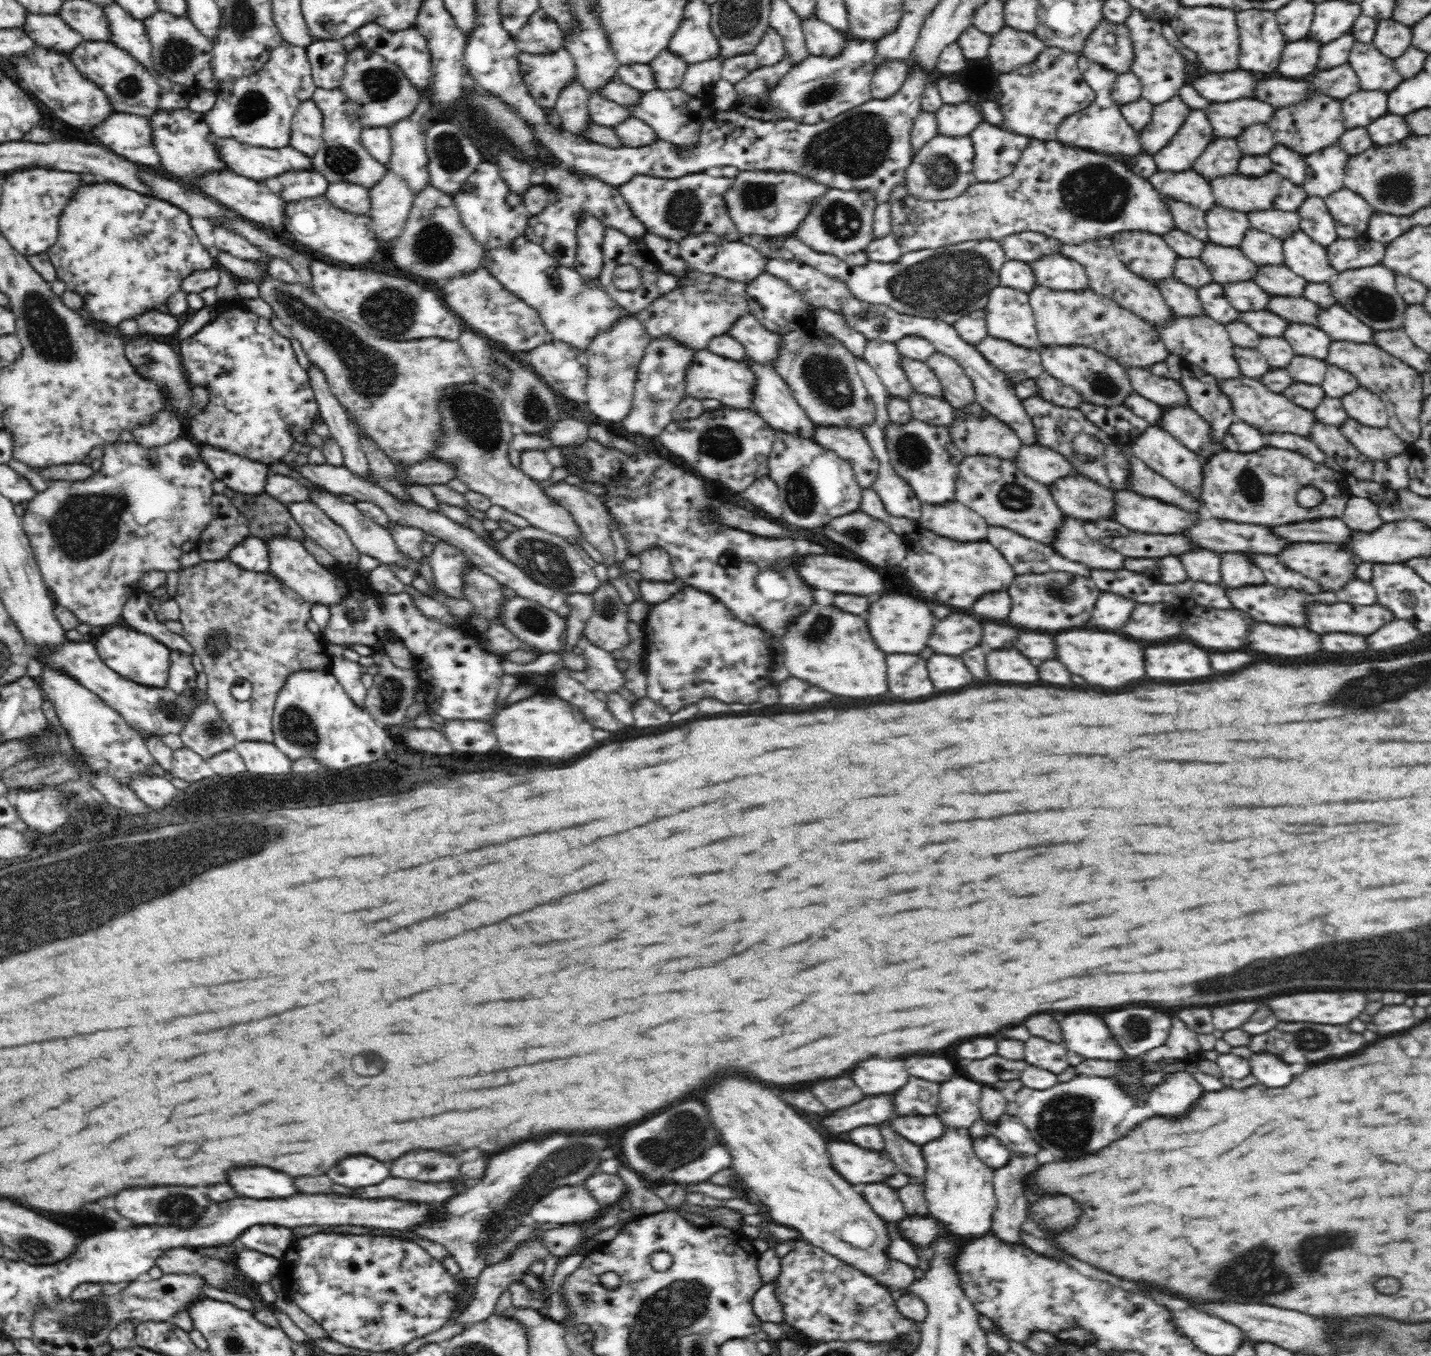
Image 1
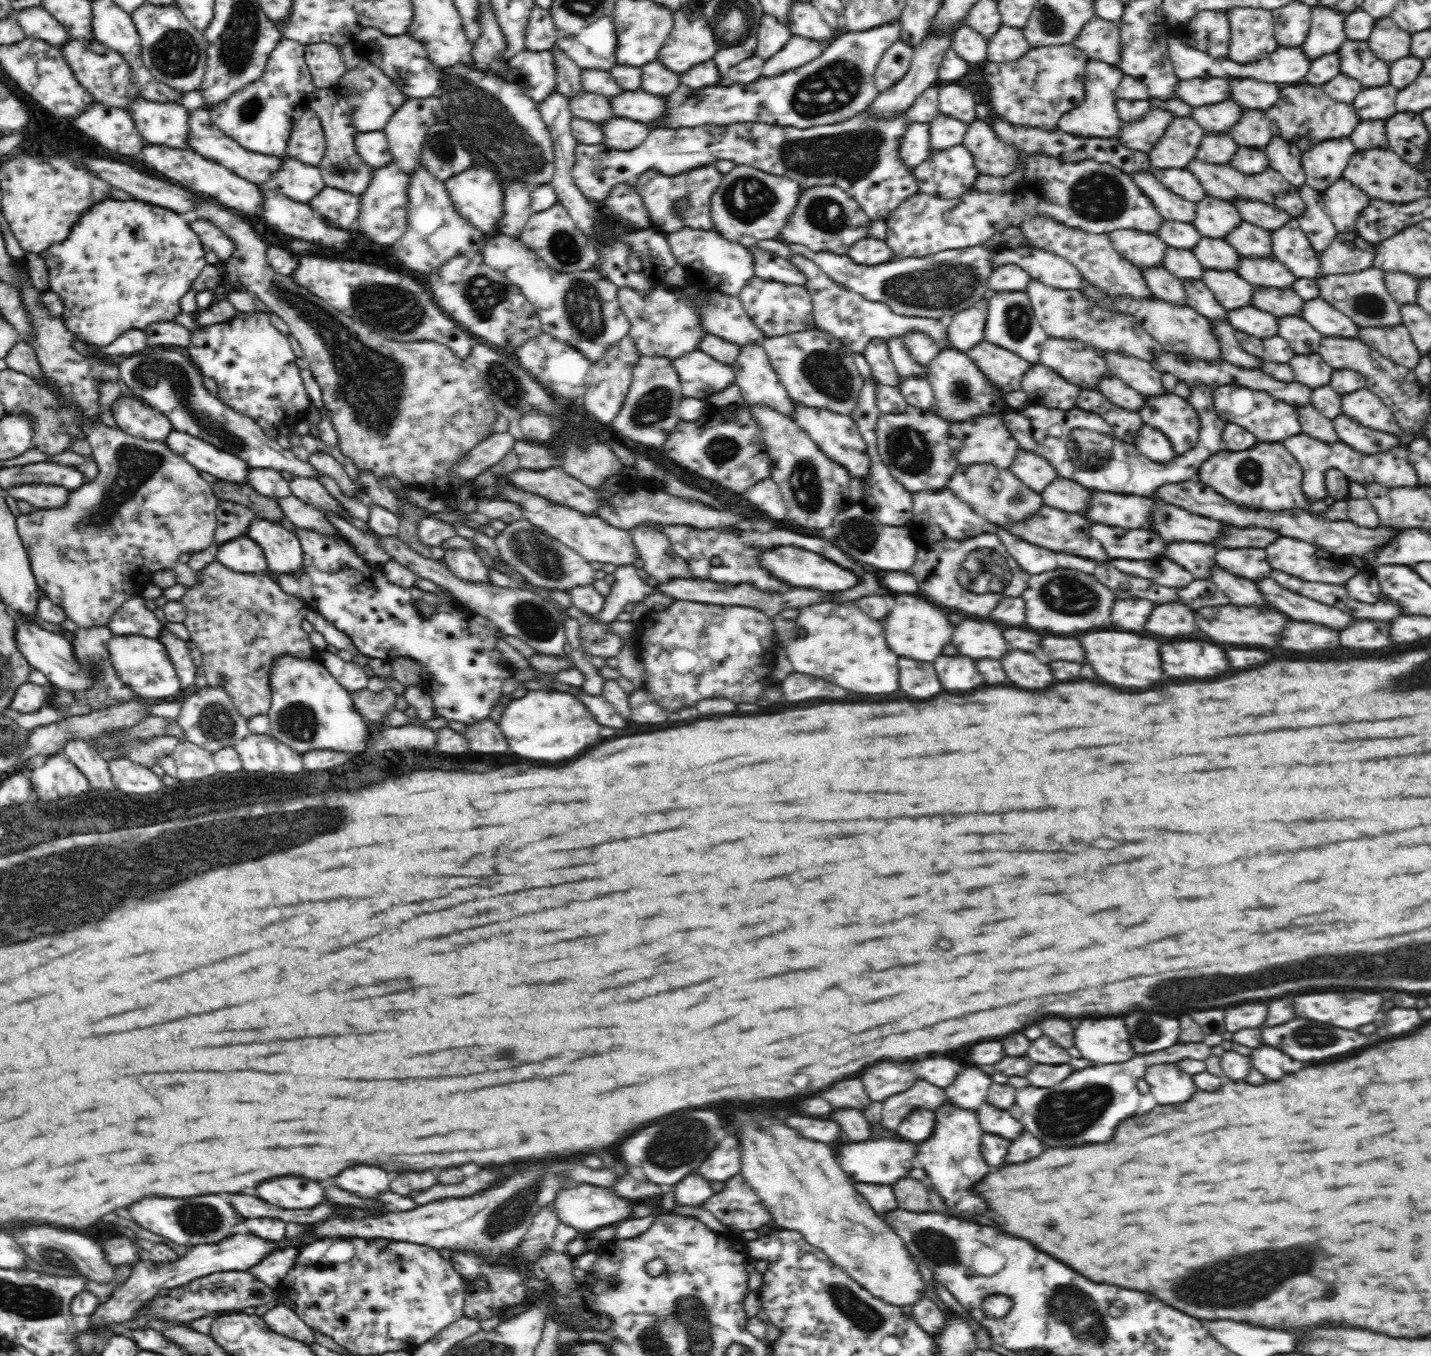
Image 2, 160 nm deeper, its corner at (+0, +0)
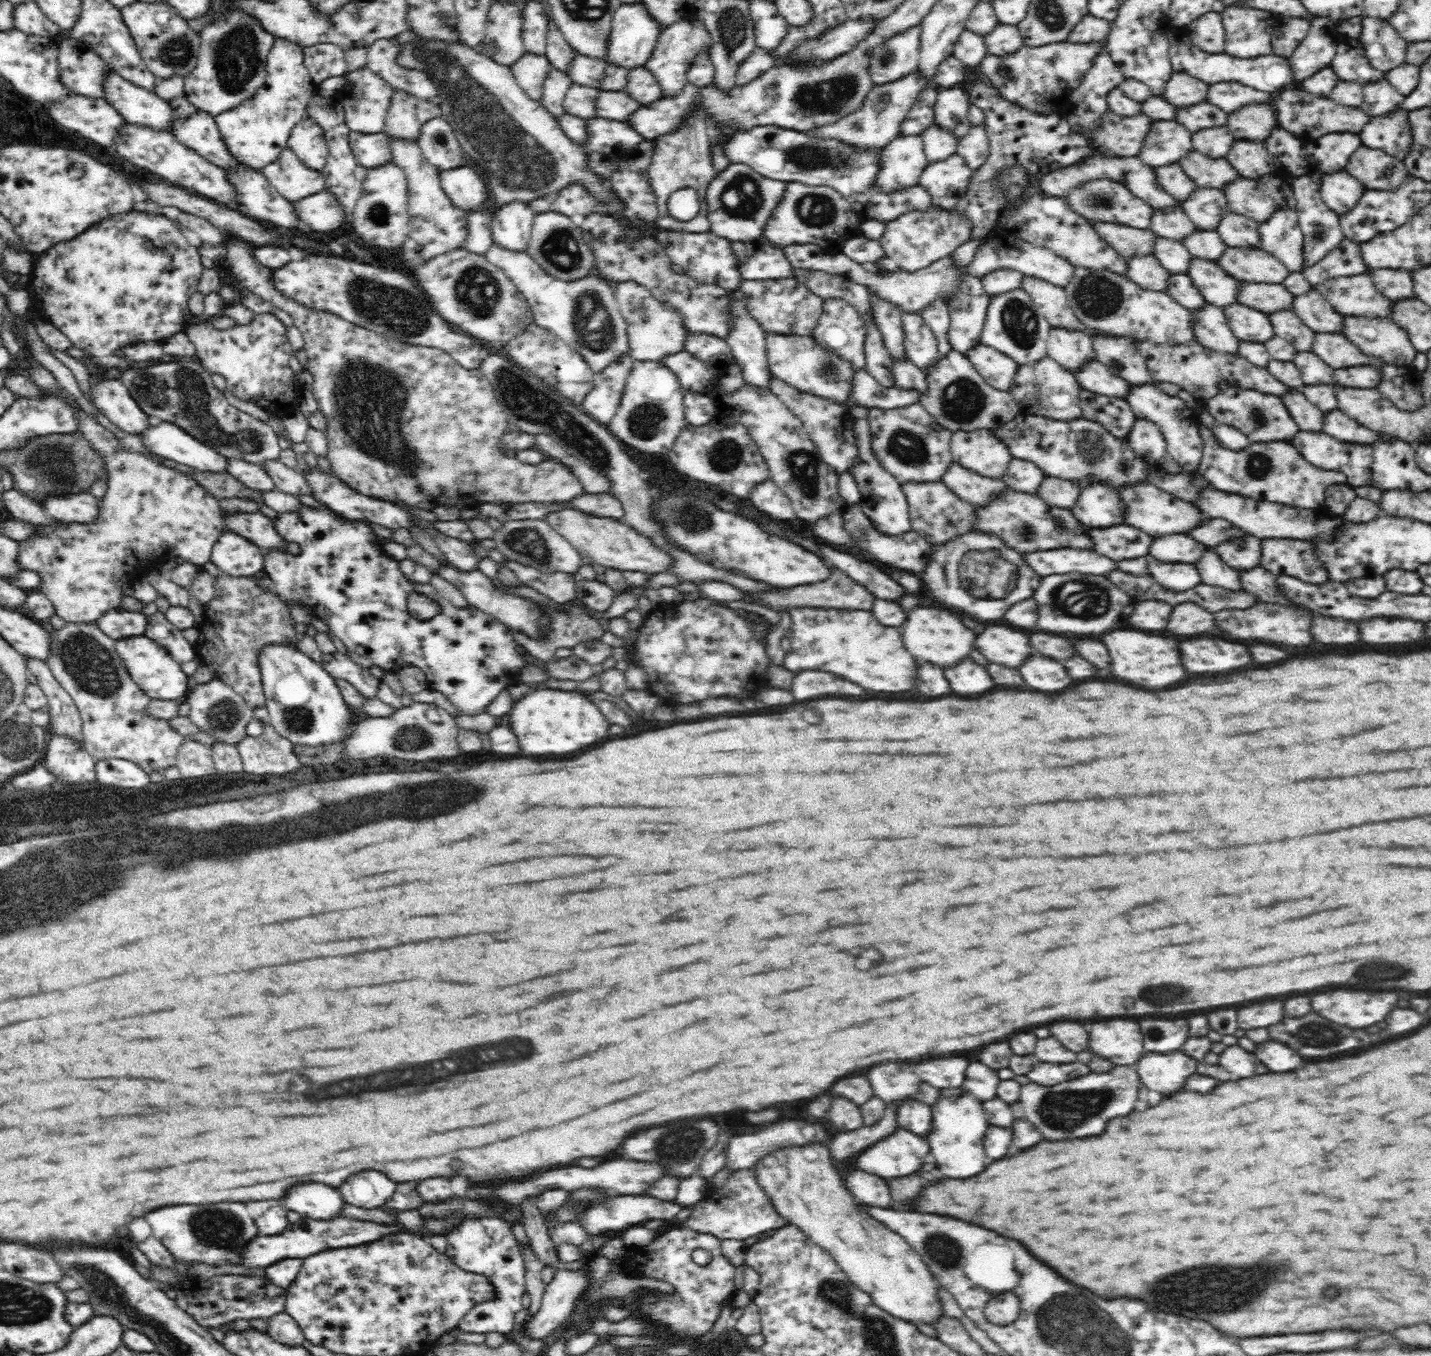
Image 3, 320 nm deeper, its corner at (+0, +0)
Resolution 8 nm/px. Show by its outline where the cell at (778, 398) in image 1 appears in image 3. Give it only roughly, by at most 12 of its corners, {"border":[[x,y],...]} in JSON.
{"border":[[731,291],[734,328],[726,338],[743,381],[770,389],[766,333]]}

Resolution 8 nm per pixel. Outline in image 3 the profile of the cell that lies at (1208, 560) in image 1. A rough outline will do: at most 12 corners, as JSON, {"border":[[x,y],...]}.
{"border":[[1186,534],[1156,538],[1162,562],[1196,564],[1204,546]]}

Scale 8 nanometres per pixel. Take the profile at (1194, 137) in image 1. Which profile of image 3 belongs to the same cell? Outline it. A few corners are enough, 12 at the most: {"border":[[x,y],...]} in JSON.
{"border":[[1156,122],[1142,154],[1154,169],[1192,150],[1180,122]]}

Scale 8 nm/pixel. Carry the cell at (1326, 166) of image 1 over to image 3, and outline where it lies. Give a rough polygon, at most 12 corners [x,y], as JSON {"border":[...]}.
{"border":[[1327,134],[1303,146],[1316,185],[1344,170],[1359,134]]}

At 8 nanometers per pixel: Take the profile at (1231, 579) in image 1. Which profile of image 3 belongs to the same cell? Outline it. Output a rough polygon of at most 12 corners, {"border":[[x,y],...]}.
{"border":[[1260,540],[1226,542],[1216,554],[1236,570],[1261,566]]}

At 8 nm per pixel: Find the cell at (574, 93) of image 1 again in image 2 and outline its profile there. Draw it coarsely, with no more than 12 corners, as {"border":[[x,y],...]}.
{"border":[[557,45],[557,92],[569,101],[585,92],[582,69]]}

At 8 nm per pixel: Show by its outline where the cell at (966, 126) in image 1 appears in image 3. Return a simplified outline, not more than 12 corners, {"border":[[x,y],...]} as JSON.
{"border":[[934,123],[923,133],[928,163],[957,152],[953,130]]}

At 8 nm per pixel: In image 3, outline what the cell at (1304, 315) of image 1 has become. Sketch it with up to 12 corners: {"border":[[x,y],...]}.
{"border":[[1243,282],[1237,303],[1266,314],[1290,310],[1283,284]]}

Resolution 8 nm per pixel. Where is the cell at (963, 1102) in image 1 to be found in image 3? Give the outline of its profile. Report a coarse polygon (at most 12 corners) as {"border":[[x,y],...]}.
{"border":[[980,1062],[966,1070],[962,1090],[980,1102],[996,1096],[998,1076]]}

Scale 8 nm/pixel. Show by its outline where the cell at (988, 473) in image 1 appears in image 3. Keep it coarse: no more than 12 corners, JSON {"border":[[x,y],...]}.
{"border":[[953,462],[941,480],[975,509],[1010,490],[992,478]]}

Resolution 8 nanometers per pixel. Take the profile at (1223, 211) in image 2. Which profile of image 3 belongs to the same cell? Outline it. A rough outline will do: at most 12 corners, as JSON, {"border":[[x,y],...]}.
{"border":[[1200,189],[1183,211],[1200,231],[1217,231],[1232,211],[1223,191]]}

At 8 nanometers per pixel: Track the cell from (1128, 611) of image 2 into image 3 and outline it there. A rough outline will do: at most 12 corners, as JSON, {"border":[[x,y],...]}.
{"border":[[1158,600],[1136,602],[1128,624],[1162,630],[1170,606]]}

